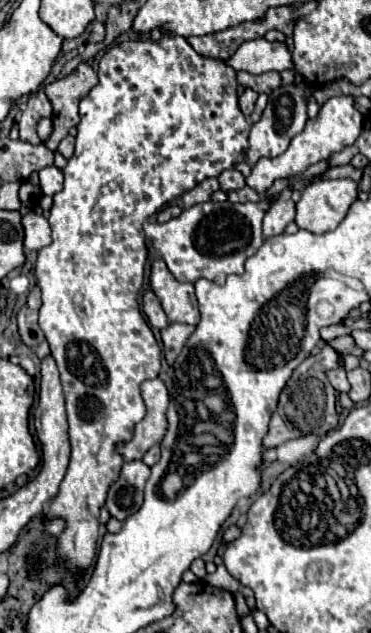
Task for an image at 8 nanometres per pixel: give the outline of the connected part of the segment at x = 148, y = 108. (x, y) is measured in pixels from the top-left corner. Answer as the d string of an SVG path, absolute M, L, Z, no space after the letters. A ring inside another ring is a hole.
M169 32L161 34L161 40L127 40L121 44L111 46L103 58L99 60L97 66L97 74L99 74L99 84L81 100L79 112L81 112L81 122L77 126L77 140L75 140L75 154L69 158L67 166L63 168L63 176L65 176L65 186L61 192L57 192L53 196L53 208L49 214L49 224L53 230L53 242L45 248L39 250L37 256L37 284L43 292L43 306L39 312L39 326L45 332L45 338L51 346L51 354L57 362L59 374L61 374L61 382L63 382L63 392L65 392L65 406L67 406L67 420L69 420L69 442L71 442L71 460L69 460L69 468L67 474L61 482L59 494L53 498L49 512L45 514L45 520L55 520L55 518L63 518L65 520L65 530L55 536L55 552L61 558L63 566L73 574L73 580L79 582L81 572L87 570L93 560L95 560L95 552L97 552L97 528L99 528L99 510L105 504L107 498L107 490L109 486L117 480L117 476L121 474L121 466L123 466L123 456L117 450L117 442L129 442L133 438L133 428L135 424L145 416L145 404L141 400L141 392L139 386L141 382L149 380L149 378L157 378L159 370L161 370L161 348L149 328L149 324L145 322L141 308L139 308L139 294L141 294L141 286L143 286L143 276L145 276L145 262L147 262L147 244L145 244L145 236L143 236L143 222L147 218L151 218L153 214L157 214L165 204L169 204L171 200L183 196L185 192L193 190L197 184L201 184L201 180L205 178L217 178L223 170L231 170L235 164L245 162L245 148L249 146L247 138L249 138L249 128L251 124L247 122L247 118L243 116L243 112L239 110L237 104L237 72L233 68L229 68L225 64L225 60L217 60L217 58L205 58L201 54L197 54L189 42L183 36L173 36Z

